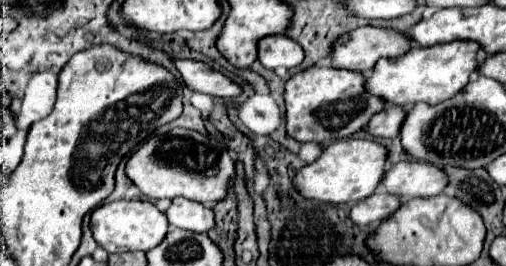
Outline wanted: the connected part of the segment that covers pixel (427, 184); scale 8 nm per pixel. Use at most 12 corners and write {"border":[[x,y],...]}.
{"border":[[401,161],[381,185],[401,199],[435,197],[447,175],[431,163]]}

